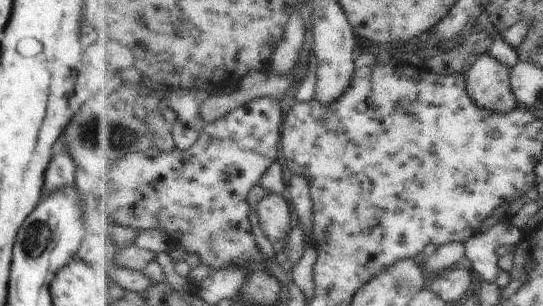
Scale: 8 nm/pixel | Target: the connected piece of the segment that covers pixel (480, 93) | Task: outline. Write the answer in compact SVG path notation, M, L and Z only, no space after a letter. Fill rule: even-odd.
M491 53L480 55L467 70L471 99L481 109L511 113L521 105L512 86L512 68L495 59Z

